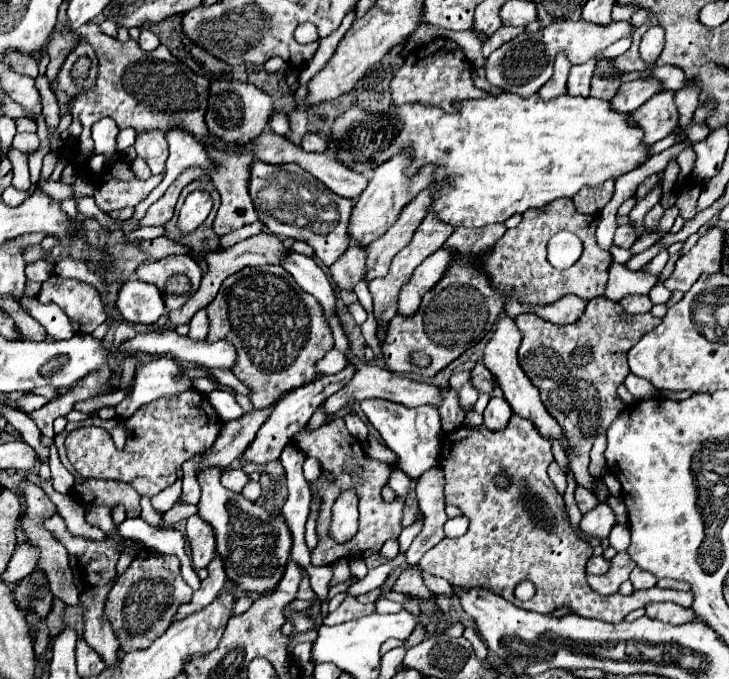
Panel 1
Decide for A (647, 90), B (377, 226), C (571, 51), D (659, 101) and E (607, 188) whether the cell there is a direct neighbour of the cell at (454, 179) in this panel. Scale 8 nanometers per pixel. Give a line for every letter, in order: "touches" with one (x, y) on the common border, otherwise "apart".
A: touches (616, 110)
B: touches (406, 164)
C: touches (519, 94)
D: touches (639, 128)
E: touches (592, 186)

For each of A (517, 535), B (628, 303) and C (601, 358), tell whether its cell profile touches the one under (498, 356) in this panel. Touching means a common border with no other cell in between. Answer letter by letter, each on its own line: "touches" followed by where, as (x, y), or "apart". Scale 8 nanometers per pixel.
A: touches (533, 424)
B: apart
C: touches (536, 386)

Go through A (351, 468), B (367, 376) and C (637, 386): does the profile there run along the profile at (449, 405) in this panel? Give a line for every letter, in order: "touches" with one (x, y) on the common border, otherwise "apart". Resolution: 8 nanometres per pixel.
A: apart
B: touches (441, 398)
C: apart

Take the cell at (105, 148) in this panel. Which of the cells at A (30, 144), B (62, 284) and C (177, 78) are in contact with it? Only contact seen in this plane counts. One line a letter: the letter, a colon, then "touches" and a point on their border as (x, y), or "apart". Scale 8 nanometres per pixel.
A: apart
B: apart
C: touches (96, 122)

